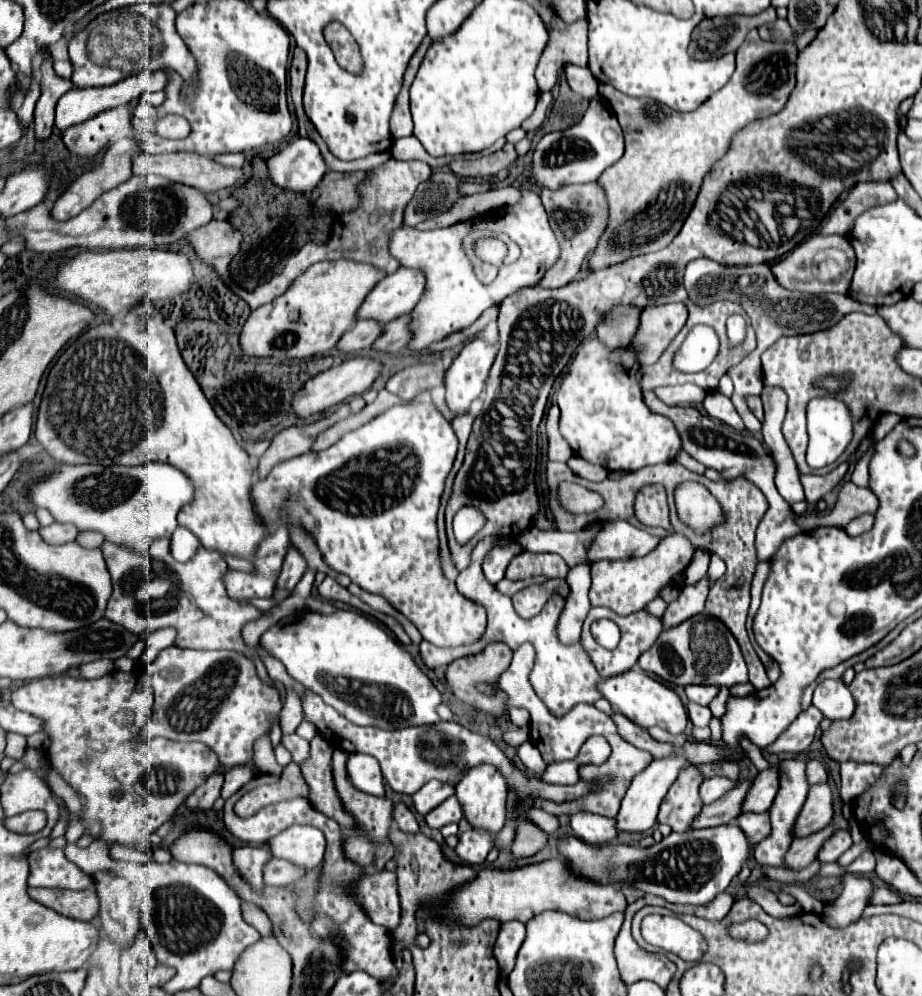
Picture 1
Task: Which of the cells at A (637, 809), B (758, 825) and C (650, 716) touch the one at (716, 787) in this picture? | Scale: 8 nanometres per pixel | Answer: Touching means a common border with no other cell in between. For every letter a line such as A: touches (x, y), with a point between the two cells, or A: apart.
A: apart
B: apart
C: apart

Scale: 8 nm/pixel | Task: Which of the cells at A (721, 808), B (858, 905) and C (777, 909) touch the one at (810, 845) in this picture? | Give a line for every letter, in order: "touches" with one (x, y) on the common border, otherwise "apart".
A: apart
B: apart
C: apart

